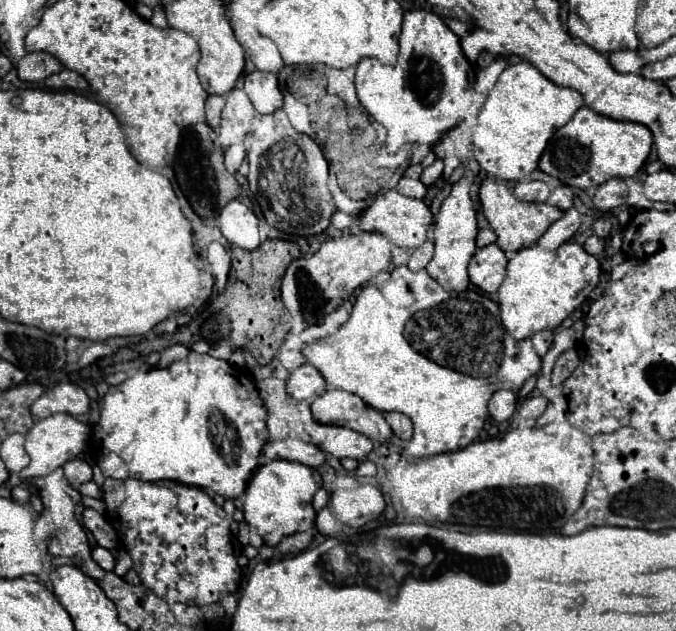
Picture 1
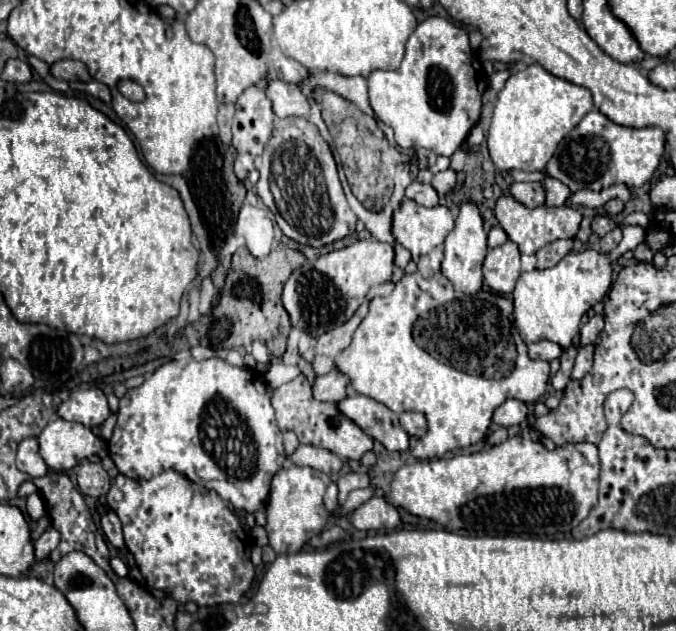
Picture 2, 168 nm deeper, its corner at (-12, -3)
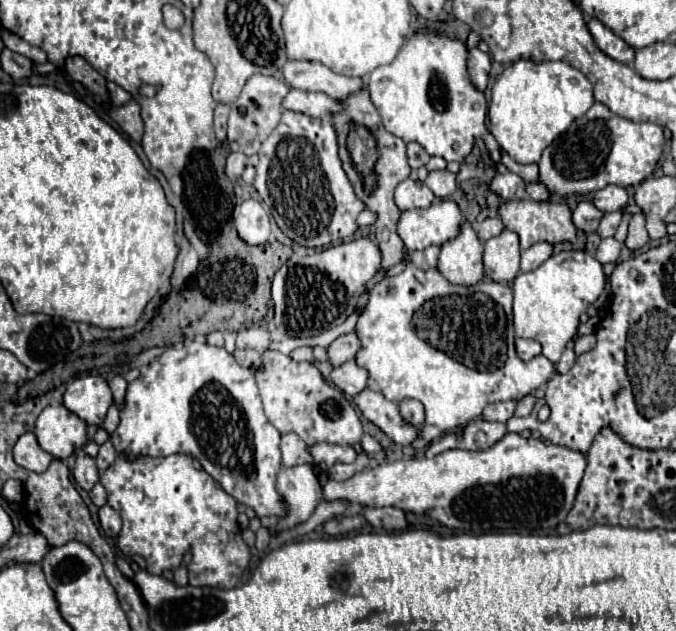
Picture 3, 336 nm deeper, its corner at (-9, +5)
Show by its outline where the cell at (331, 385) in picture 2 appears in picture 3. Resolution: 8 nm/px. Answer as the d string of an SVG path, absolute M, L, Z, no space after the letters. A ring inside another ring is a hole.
M349 360L341 366L337 366L331 374L333 382L349 396L357 396L361 390L367 388L367 380L369 380L369 374L365 368L357 366L355 360Z

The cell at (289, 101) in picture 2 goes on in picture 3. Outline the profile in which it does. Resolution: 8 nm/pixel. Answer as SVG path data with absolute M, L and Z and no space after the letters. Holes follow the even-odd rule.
M293 88L283 100L283 108L301 112L313 118L331 118L333 114L343 110L343 104L329 98L323 92L303 92L303 90Z

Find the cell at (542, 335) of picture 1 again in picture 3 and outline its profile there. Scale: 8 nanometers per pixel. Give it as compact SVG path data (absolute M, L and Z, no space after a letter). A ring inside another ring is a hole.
M517 338L515 340L515 350L517 350L517 356L521 360L531 360L535 356L541 354L541 344L535 342L535 340L525 340L525 338Z

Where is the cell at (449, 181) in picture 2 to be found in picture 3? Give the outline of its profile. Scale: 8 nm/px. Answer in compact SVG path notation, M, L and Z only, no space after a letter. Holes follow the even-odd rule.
M433 170L429 172L425 184L433 190L433 194L437 198L447 198L455 192L457 188L457 182L455 182L455 174L449 172L449 170Z

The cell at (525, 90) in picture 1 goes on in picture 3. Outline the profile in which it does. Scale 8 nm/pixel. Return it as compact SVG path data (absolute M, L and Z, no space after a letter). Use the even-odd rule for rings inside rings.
M519 60L505 68L493 86L493 100L489 106L489 122L491 122L491 134L499 142L499 146L517 162L521 164L533 164L539 162L541 152L561 134L569 128L569 124L577 118L581 118L591 106L593 106L593 86L591 82L573 66L567 62L541 62L535 64L531 60Z

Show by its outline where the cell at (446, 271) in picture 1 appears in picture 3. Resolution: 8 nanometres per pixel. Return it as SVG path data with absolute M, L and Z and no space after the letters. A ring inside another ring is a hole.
M469 222L461 226L457 238L445 242L439 254L439 272L453 284L471 286L483 278L483 246Z

